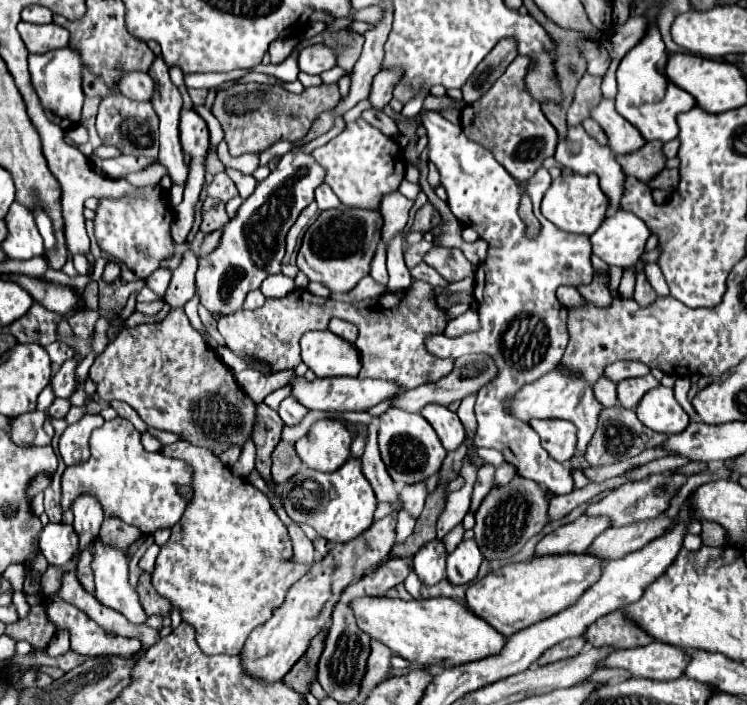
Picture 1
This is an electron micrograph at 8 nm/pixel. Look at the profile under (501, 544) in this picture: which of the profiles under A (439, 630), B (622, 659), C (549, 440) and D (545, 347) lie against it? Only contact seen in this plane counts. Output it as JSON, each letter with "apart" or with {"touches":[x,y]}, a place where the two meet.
{"A":"apart","B":"apart","C":"apart","D":{"touches":[534,481]}}

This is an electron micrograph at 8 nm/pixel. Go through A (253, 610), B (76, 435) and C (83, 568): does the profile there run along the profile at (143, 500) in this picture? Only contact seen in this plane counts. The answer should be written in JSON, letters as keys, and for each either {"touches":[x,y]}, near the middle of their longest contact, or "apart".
{"A":{"touches":[183,460]},"B":{"touches":[89,447]},"C":"apart"}

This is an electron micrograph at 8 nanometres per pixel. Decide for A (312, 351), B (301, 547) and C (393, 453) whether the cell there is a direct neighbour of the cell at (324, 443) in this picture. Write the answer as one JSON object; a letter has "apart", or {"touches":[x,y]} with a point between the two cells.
{"A":"apart","B":"apart","C":"apart"}

